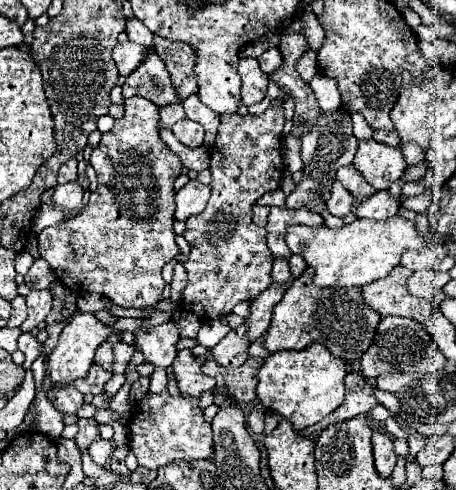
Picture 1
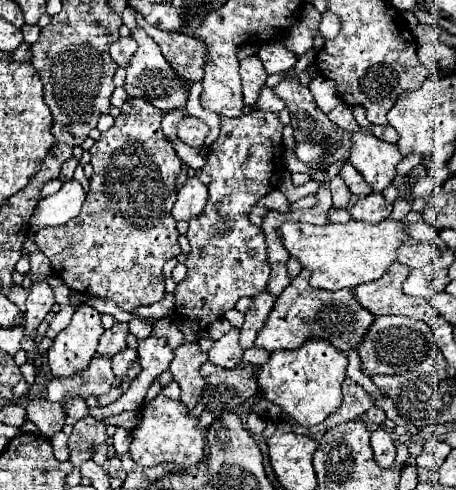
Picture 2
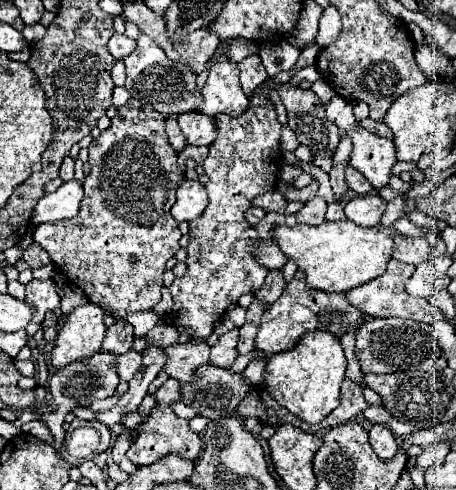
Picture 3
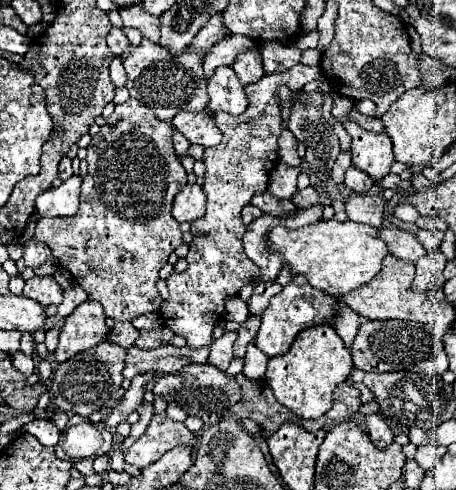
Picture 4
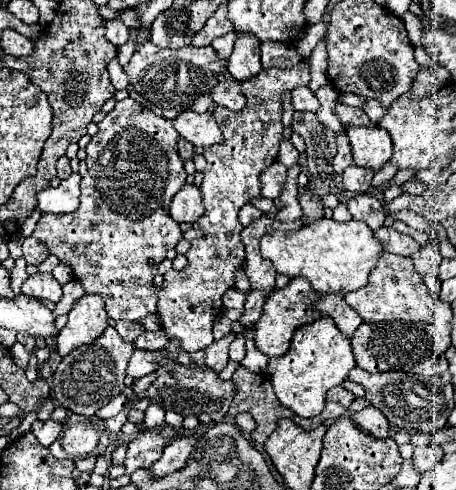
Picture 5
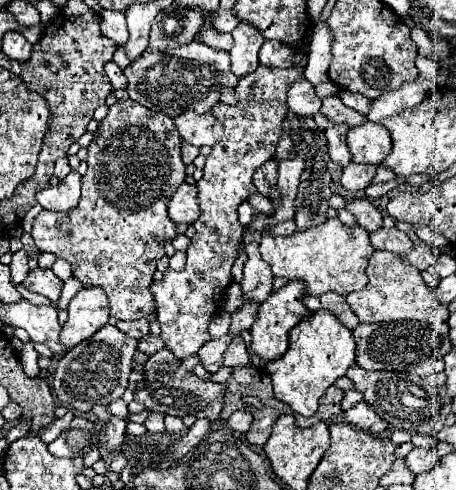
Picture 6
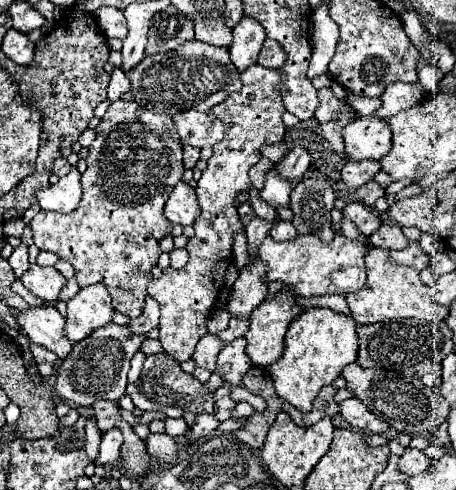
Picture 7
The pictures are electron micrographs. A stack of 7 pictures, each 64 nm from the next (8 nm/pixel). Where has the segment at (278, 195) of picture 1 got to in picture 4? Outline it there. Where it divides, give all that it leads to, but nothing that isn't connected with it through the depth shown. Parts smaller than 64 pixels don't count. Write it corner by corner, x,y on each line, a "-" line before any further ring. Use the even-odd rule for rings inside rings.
258,194
252,198
252,204
256,208
260,208
264,214
272,214
272,216
282,216
284,210
280,208
280,200
278,198
272,198
270,194

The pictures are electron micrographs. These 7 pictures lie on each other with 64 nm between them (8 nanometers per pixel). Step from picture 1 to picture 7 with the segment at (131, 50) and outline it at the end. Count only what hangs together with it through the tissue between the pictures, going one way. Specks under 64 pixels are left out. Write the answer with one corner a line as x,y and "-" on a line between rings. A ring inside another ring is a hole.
104,6
104,8
96,10
94,16
96,16
96,24
98,24
100,32
106,38
126,38
128,28
126,28
126,18
124,18
122,10

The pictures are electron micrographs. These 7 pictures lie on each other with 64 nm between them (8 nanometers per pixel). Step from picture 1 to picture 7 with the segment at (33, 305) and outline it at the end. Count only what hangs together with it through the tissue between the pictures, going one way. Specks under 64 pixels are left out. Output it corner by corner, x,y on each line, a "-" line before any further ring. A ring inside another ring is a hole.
32,264
20,280
34,296
46,302
58,300
58,294
66,284
66,278
56,268
42,268
38,264

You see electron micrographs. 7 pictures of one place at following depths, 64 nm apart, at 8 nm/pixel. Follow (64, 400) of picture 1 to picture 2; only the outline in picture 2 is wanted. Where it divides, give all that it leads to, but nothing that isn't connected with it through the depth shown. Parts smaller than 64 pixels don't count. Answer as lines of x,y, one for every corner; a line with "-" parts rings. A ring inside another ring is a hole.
70,398
68,400
68,404
66,404
66,414
68,416
72,416
72,418
76,418
76,420
82,420
82,418
86,418
88,416
88,404
84,402
84,400
74,400
74,398

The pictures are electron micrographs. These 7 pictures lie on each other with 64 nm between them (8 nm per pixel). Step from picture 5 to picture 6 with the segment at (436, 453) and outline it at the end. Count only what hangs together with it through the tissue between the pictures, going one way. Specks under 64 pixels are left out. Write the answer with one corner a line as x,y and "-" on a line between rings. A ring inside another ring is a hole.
414,448
406,456
406,466
412,474
428,472
436,462
438,462
438,454
434,448

